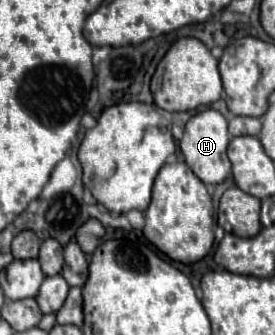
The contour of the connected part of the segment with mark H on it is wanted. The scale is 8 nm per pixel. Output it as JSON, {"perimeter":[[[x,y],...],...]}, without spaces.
{"perimeter":[[[203,110],[197,112],[187,124],[185,134],[181,140],[181,152],[189,164],[189,168],[195,172],[197,178],[205,184],[219,184],[231,174],[231,162],[227,158],[227,144],[229,144],[229,132],[227,132],[227,120],[217,110]]]}

